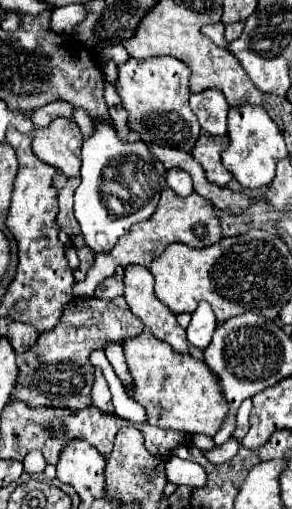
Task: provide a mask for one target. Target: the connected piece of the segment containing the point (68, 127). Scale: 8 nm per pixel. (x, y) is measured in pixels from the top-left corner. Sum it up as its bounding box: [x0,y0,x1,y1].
[34,117,82,177]

